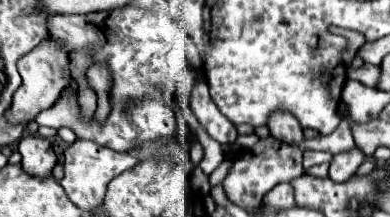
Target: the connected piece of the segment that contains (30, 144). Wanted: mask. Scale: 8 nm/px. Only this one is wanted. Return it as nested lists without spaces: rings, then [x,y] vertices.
[[[37,135],[23,137],[19,141],[19,153],[23,155],[21,167],[25,173],[29,173],[33,177],[41,177],[41,179],[51,177],[57,157],[55,157],[55,151],[53,151],[49,139],[43,139]]]

